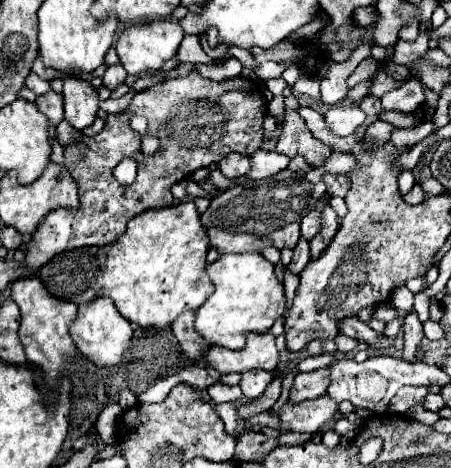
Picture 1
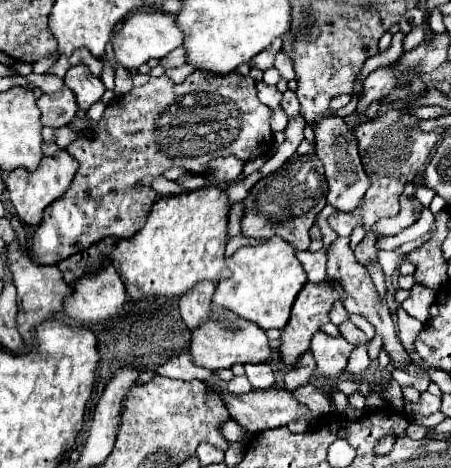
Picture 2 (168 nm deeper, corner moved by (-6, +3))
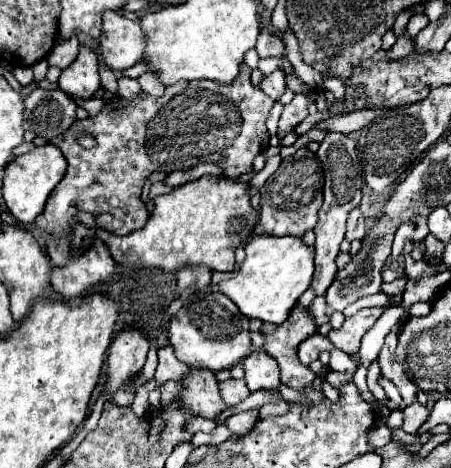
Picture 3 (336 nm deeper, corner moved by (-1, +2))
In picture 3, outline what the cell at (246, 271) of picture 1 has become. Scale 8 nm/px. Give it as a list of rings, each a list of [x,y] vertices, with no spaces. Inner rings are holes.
[[[255,235],[245,245],[245,261],[237,273],[219,281],[219,289],[239,307],[239,311],[247,317],[261,319],[265,323],[281,325],[297,299],[309,289],[313,277],[313,257],[315,249],[305,245],[301,237],[271,237],[271,235]]]

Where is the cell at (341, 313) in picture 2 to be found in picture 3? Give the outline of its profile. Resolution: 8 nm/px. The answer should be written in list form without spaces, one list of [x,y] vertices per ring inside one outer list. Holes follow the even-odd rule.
[[[315,297],[313,303],[309,305],[309,311],[311,311],[311,315],[313,315],[313,319],[315,319],[317,325],[327,323],[329,317],[331,317],[331,313],[333,313],[333,309],[327,307],[327,301],[323,297]]]

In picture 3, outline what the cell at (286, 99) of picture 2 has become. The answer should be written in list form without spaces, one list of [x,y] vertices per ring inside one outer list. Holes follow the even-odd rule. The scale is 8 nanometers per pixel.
[[[275,69],[271,75],[265,75],[265,77],[261,79],[259,87],[261,87],[261,91],[267,93],[271,99],[281,97],[281,95],[285,93],[285,87],[287,87],[287,85],[285,85],[285,75],[283,75],[283,71],[281,71],[281,69]]]

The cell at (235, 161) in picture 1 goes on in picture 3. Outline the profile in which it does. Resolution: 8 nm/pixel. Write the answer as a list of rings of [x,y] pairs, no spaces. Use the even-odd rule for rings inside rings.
[[[203,163],[203,165],[197,165],[193,169],[189,169],[189,171],[171,171],[165,177],[165,185],[179,187],[179,185],[185,185],[189,181],[195,181],[195,179],[199,179],[203,175],[221,175],[221,173],[223,171],[221,171],[219,165],[207,165],[207,163]]]

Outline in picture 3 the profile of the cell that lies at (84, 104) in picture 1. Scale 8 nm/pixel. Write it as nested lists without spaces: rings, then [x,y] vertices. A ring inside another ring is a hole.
[[[81,45],[77,59],[63,69],[59,77],[59,87],[65,93],[81,99],[91,99],[95,91],[101,89],[97,55],[87,45]]]

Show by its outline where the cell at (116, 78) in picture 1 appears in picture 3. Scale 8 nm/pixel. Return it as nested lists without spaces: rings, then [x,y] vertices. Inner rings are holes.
[[[119,77],[119,95],[125,99],[137,99],[141,95],[141,87],[137,83],[137,79],[129,79],[129,77]]]

